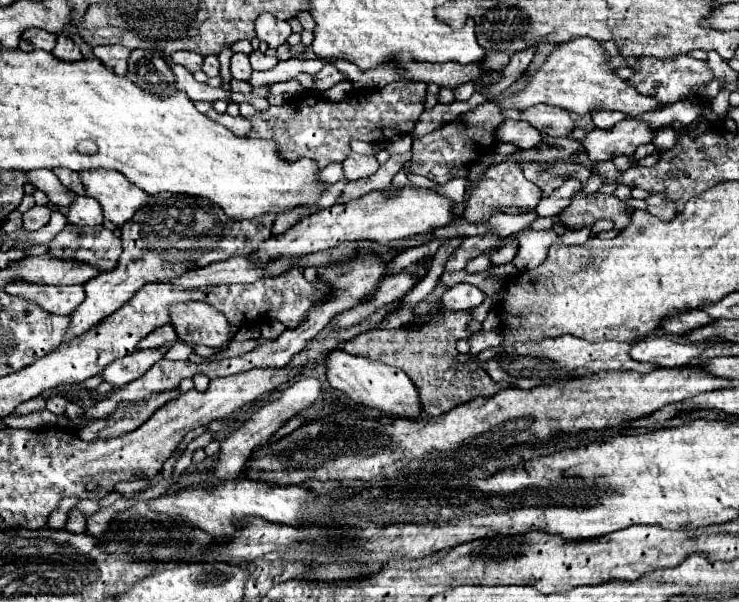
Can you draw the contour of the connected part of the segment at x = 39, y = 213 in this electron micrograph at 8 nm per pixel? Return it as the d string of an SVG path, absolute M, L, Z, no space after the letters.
M34 206L24 214L24 230L40 230L50 222L52 210L48 206Z

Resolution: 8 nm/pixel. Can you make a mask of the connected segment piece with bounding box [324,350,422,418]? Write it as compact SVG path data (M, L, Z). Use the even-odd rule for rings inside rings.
M332 350L326 356L324 366L326 366L326 378L330 386L348 394L354 402L360 402L364 406L370 406L382 412L398 414L404 418L418 418L422 414L418 390L414 382L400 368L380 364L378 360L364 360L362 356L352 356L344 350Z

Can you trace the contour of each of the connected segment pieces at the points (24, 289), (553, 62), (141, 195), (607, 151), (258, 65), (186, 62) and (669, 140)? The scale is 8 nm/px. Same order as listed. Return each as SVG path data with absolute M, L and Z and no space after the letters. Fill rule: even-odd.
M20 280L20 282L6 284L4 290L8 294L32 300L52 314L66 314L66 316L72 314L78 308L78 304L84 300L84 288L78 284L76 286L44 286L44 284L24 284L24 280Z
M576 38L556 46L540 68L536 68L532 74L524 72L522 78L524 76L526 76L526 86L520 92L514 92L510 98L500 100L502 108L526 110L536 104L548 104L564 108L578 116L588 116L600 108L620 110L626 116L638 116L648 110L662 108L656 98L640 96L626 80L614 76L614 72L608 68L606 52L592 38Z
M102 168L80 170L80 178L84 180L86 196L98 200L104 216L116 226L128 222L134 212L148 200L148 194L128 182L126 176L120 176L120 172Z
M622 120L620 124L600 130L594 128L584 140L578 140L582 150L592 162L614 160L616 156L632 156L640 144L652 142L654 130L650 130L642 120Z
M254 50L250 54L250 64L254 70L270 70L278 64L278 60L274 56L268 56L268 54L262 54L260 50Z
M174 52L174 54L172 54L172 60L174 60L176 64L186 66L190 72L200 70L200 64L204 62L204 58L202 58L200 54L196 54L196 52Z
M672 126L662 128L662 130L660 130L660 136L656 136L656 140L654 140L654 144L656 144L656 150L658 150L658 152L668 150L668 148L672 148L672 146L674 146L674 132L668 132L668 130L672 130Z

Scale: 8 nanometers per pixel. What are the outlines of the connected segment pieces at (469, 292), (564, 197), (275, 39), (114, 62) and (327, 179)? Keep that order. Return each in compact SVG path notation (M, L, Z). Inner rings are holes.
M456 284L444 292L444 310L472 310L486 300L484 292L472 284Z
M566 180L556 192L552 192L548 198L540 200L540 204L536 206L536 214L542 214L542 216L558 216L568 206L568 202L572 200L572 196L580 188L582 188L580 180Z
M264 12L256 18L256 36L258 40L266 42L270 48L282 46L288 40L290 32L292 32L290 24L276 20L272 14Z
M96 46L94 56L108 68L112 68L118 76L126 74L126 60L130 50L124 46Z
M330 164L328 168L324 168L324 170L318 172L318 180L322 184L326 184L326 186L342 180L342 166L340 164Z

